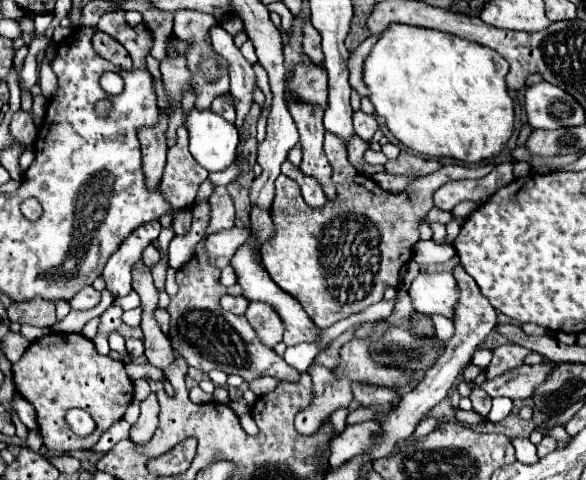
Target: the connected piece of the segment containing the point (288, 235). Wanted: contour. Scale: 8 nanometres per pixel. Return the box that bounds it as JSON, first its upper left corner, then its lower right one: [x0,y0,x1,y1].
[263,138,491,328]

